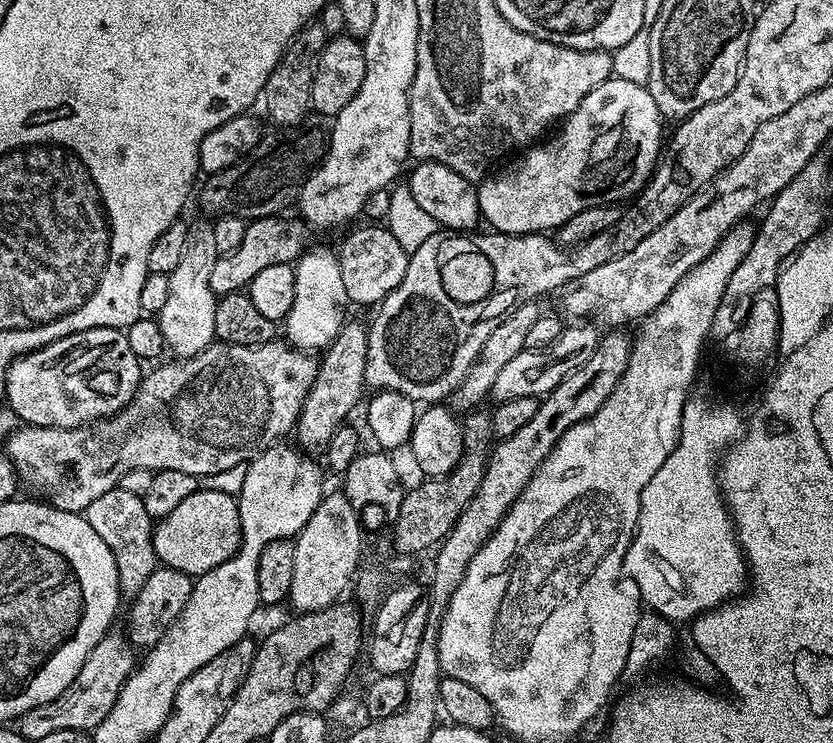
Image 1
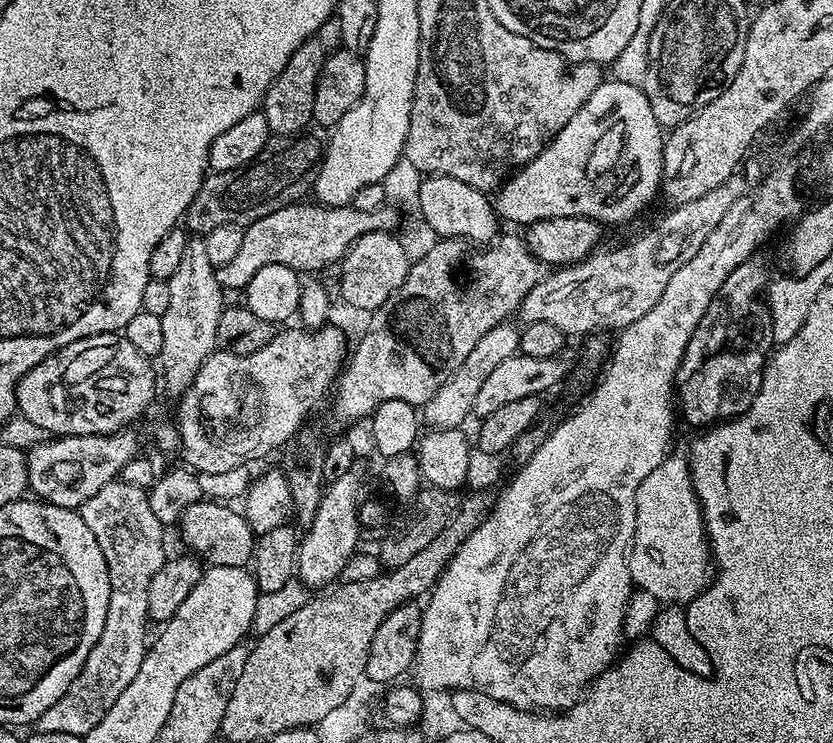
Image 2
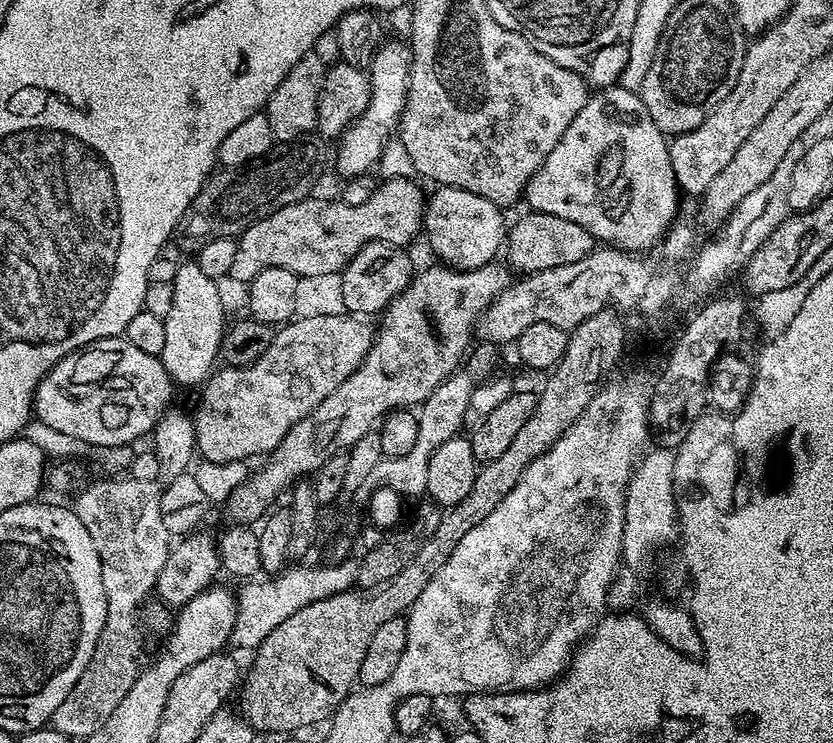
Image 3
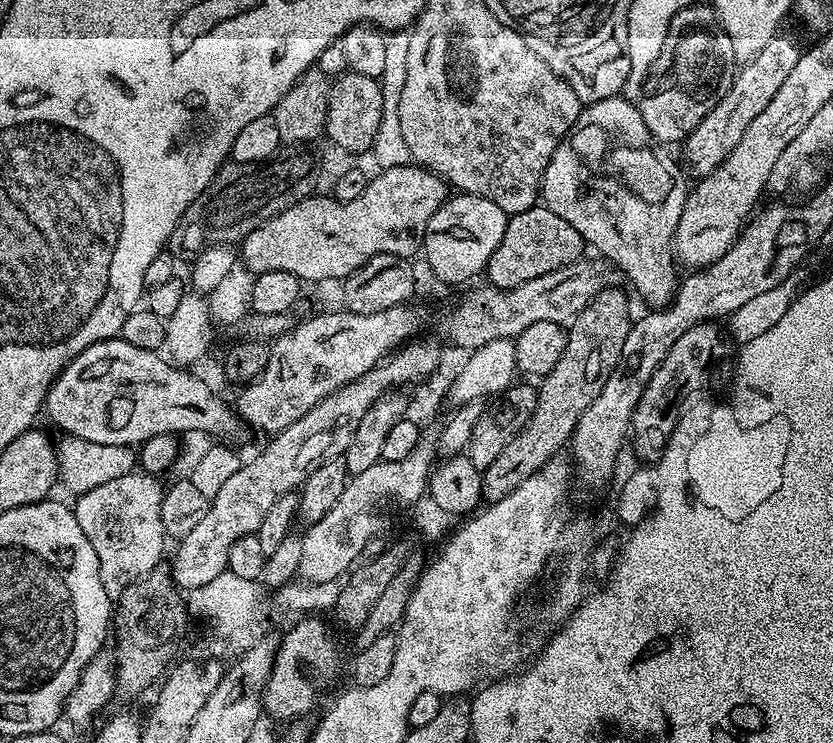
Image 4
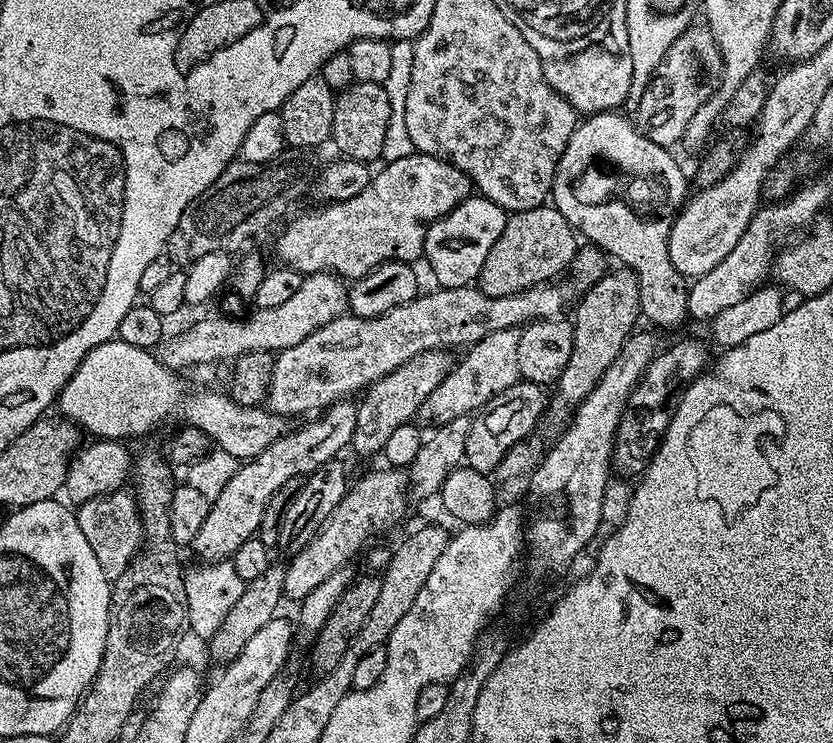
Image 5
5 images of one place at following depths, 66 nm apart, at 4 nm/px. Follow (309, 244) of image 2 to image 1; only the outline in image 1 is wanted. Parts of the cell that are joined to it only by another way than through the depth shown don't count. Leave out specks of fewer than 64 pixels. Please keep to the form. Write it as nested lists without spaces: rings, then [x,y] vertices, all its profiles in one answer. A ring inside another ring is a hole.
[[[264,216],[261,220],[251,221],[245,227],[242,242],[238,242],[236,249],[217,256],[214,270],[210,270],[210,290],[217,298],[247,289],[254,274],[266,270],[266,266],[292,264],[304,255],[310,244],[309,229],[299,219],[296,219],[297,221],[280,219],[284,218]]]

